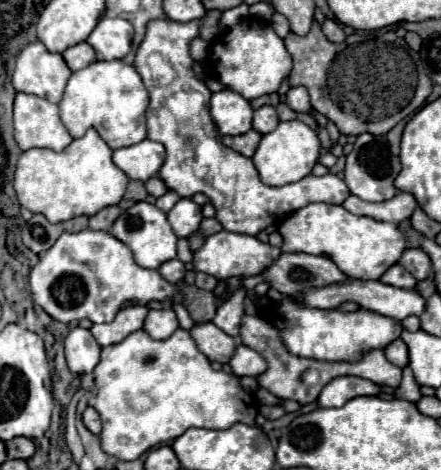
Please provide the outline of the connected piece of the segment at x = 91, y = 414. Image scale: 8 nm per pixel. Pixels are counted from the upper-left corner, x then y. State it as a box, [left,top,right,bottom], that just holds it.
[84,407,102,435]

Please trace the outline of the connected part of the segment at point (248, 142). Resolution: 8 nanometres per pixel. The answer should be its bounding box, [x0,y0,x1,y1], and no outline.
[222,131,262,157]

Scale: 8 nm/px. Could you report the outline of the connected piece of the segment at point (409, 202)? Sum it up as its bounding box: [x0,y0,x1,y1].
[342,193,418,223]

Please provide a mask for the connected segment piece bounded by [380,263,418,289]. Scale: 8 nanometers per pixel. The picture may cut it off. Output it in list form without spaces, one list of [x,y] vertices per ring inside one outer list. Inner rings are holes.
[[[396,263],[396,265],[392,265],[382,277],[380,277],[380,281],[382,283],[386,283],[386,285],[394,285],[394,287],[402,287],[402,289],[414,289],[416,287],[416,279],[400,265],[400,263]]]

